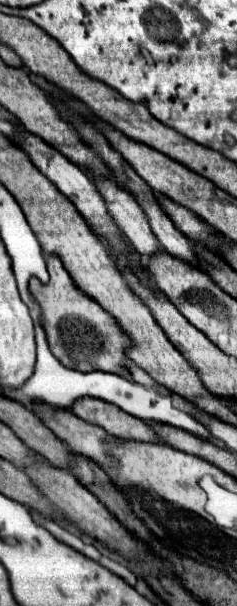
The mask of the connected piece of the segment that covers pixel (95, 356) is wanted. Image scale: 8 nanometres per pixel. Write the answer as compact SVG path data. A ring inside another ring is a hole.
M47 255L47 271L51 275L51 281L47 285L41 285L39 279L29 281L29 291L35 297L35 301L41 307L41 313L45 321L53 323L43 323L51 353L67 367L79 369L79 371L109 371L117 375L129 375L123 361L125 361L125 349L129 345L127 335L121 333L117 321L103 311L93 299L83 295L71 281L69 273L65 271L63 263L55 255ZM59 321L71 321L71 323L59 323Z

